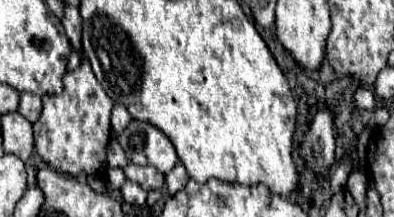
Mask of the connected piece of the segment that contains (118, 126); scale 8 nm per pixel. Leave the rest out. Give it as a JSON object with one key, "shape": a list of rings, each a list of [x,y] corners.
{"shape":[[[115,104],[115,106],[113,106],[113,116],[111,116],[111,128],[113,128],[113,134],[119,136],[119,134],[127,128],[129,122],[131,122],[131,114],[127,112],[127,108],[121,106],[121,104]]]}

